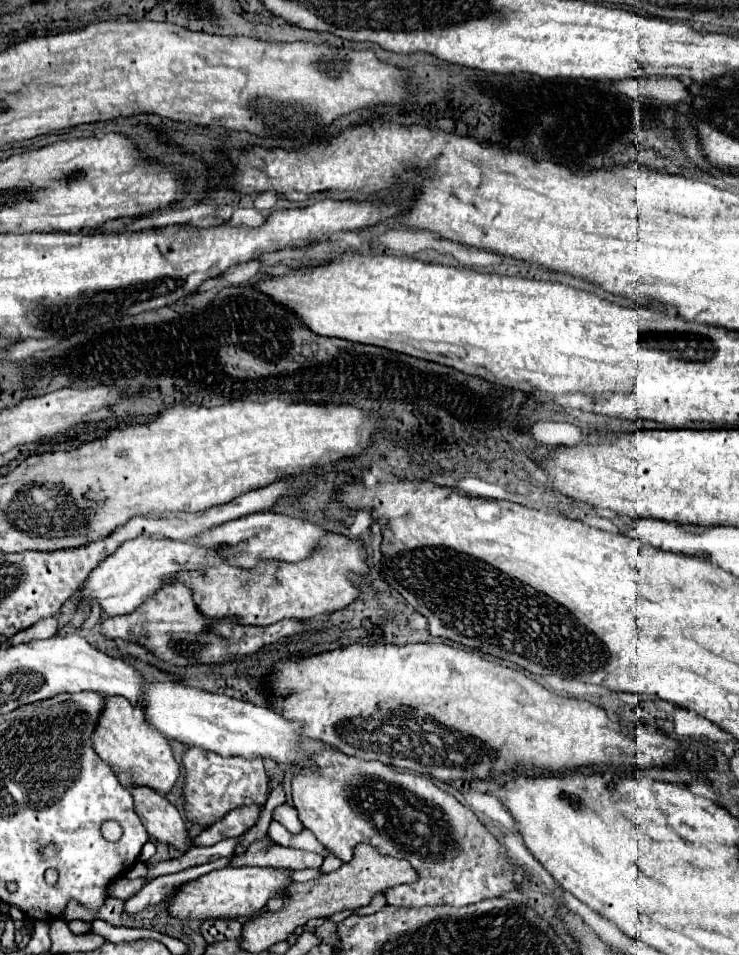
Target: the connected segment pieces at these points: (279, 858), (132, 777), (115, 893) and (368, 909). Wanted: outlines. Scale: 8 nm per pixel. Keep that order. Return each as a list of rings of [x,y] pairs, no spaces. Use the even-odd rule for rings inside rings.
[[[268,838],[256,840],[244,854],[234,854],[230,858],[230,866],[259,866],[288,868],[288,870],[304,870],[304,868],[320,868],[322,856],[306,850],[284,848]]]
[[[106,696],[92,736],[94,752],[114,770],[122,786],[148,786],[166,794],[176,784],[180,766],[172,756],[168,740],[148,724],[142,704],[132,704],[122,696]]]
[[[116,880],[114,884],[108,886],[106,896],[110,898],[120,898],[120,900],[128,900],[130,896],[134,896],[142,886],[146,884],[146,880]]]
[[[376,894],[376,896],[370,900],[370,904],[368,904],[368,906],[358,908],[358,910],[356,910],[356,914],[362,916],[374,914],[374,912],[378,912],[378,910],[381,910],[384,906],[386,906],[386,898],[384,898],[382,894]]]

